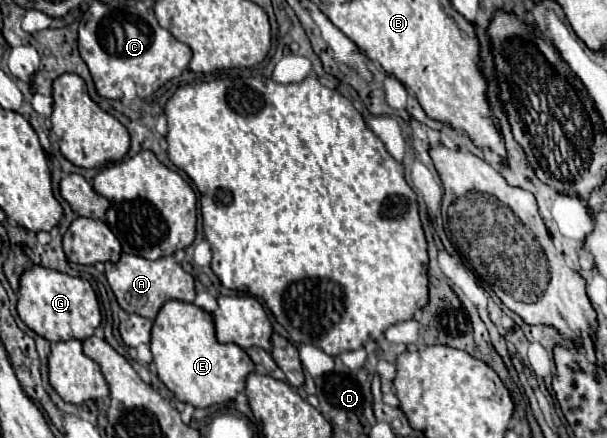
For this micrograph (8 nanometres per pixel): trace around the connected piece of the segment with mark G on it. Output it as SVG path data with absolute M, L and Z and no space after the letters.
M33 268L21 276L17 314L35 334L43 336L49 342L87 340L101 324L99 300L91 284L87 280L47 268Z

